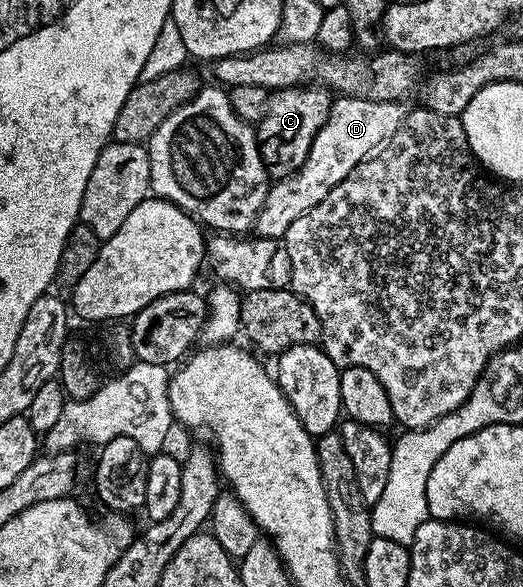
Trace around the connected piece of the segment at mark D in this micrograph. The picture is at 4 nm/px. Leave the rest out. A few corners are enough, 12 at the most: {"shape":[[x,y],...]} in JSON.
{"shape":[[338,96],[304,166],[271,183],[253,231],[285,237],[392,139],[397,100]]}

